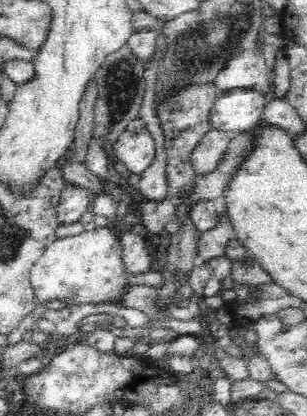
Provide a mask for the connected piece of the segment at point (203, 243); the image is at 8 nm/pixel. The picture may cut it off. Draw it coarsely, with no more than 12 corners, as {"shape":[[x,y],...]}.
{"shape":[[222,210],[220,223],[200,235],[198,263],[223,257],[233,229]]}

